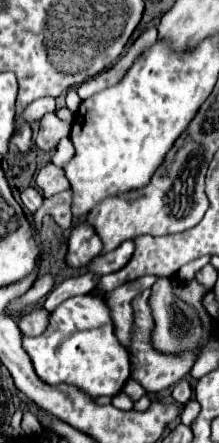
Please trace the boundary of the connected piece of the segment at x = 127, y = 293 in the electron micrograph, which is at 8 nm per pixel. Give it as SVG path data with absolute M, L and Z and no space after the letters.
M146 275L138 280L126 282L108 292L106 294L106 304L110 308L110 316L114 320L114 332L118 336L118 340L122 342L122 346L130 346L130 332L132 332L132 308L130 302L136 298L136 294L140 294L142 290L151 288L157 281L154 275Z

